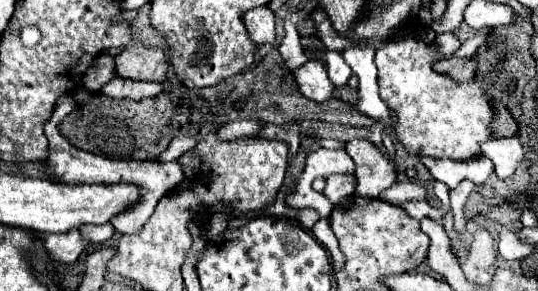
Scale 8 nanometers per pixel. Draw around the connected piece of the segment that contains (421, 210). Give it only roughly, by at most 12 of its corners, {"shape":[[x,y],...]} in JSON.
{"shape":[[407,201],[399,207],[413,219],[441,219],[443,209],[433,209],[427,201]]}

